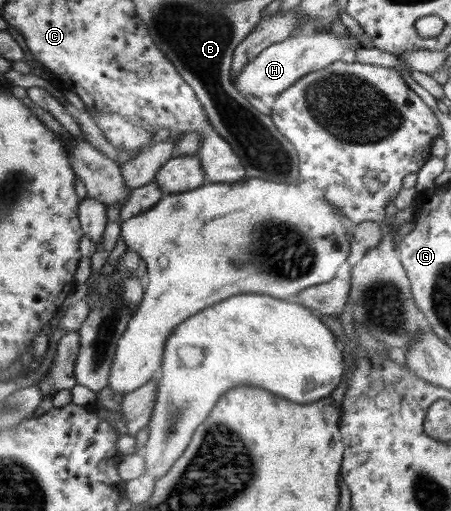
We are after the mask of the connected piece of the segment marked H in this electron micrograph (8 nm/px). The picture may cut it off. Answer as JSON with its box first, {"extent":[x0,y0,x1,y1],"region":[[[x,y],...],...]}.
{"extent":[232,31,361,102],"region":[[[303,31],[261,50],[260,55],[250,61],[232,82],[240,94],[247,99],[256,96],[265,102],[270,102],[305,74],[316,72],[327,68],[336,61],[341,61],[346,52],[349,50],[352,52],[361,45],[353,35],[348,38],[340,38],[340,36],[332,36],[325,31]]]}

